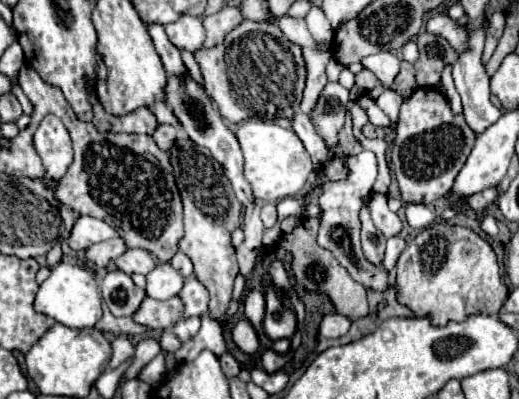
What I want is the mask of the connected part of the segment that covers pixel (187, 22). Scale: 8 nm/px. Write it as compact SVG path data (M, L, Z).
M181 16L175 24L167 24L165 32L177 48L185 48L191 52L199 50L205 40L203 20L199 16Z

